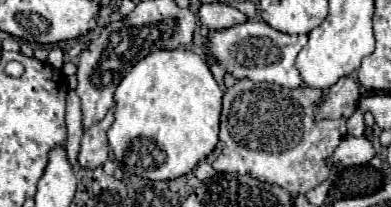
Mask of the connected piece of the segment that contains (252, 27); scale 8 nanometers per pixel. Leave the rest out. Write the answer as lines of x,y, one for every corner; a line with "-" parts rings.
246,21
242,25
212,31
208,35
208,45
212,51
212,59
218,61
226,71
230,71
236,79
252,79
256,83
276,83
282,87
296,89
302,85
300,73
296,69
296,55
302,51
302,45
296,35
286,35
264,21

